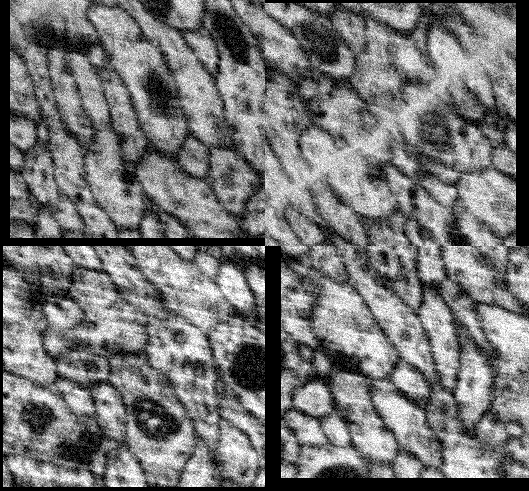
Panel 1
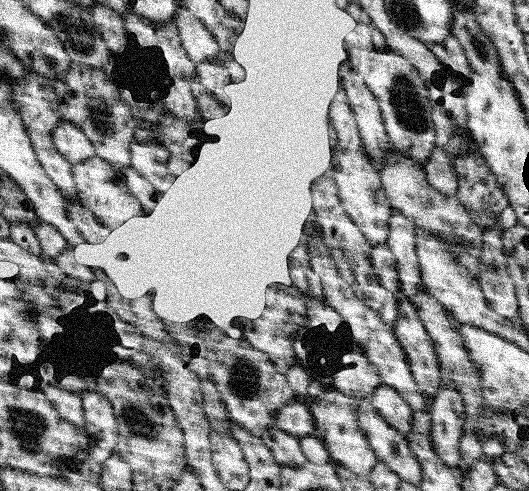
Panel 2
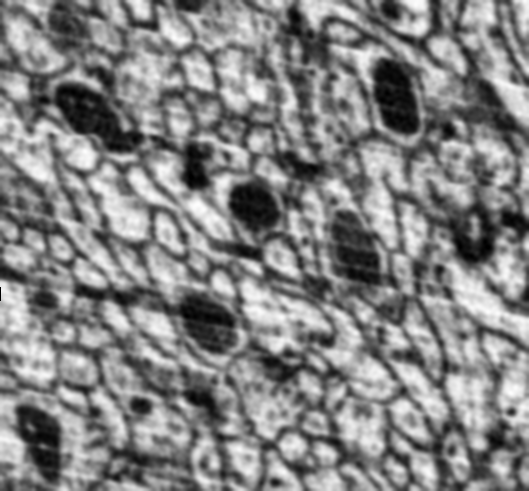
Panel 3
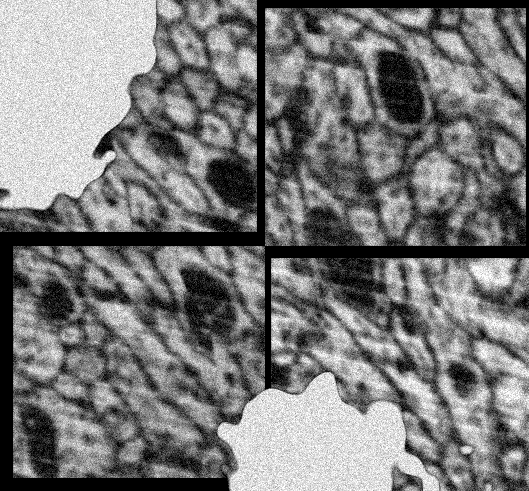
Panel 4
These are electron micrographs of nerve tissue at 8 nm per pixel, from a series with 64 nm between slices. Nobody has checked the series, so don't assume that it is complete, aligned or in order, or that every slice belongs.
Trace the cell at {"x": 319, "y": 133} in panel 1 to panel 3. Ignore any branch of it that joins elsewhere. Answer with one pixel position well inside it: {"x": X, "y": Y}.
{"x": 77, "y": 147}

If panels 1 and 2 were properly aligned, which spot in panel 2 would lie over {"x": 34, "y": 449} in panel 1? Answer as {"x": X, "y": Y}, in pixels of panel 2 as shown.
{"x": 25, "y": 458}

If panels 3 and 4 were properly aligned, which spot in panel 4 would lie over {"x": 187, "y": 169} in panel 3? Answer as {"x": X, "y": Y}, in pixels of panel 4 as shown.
{"x": 163, "y": 144}

